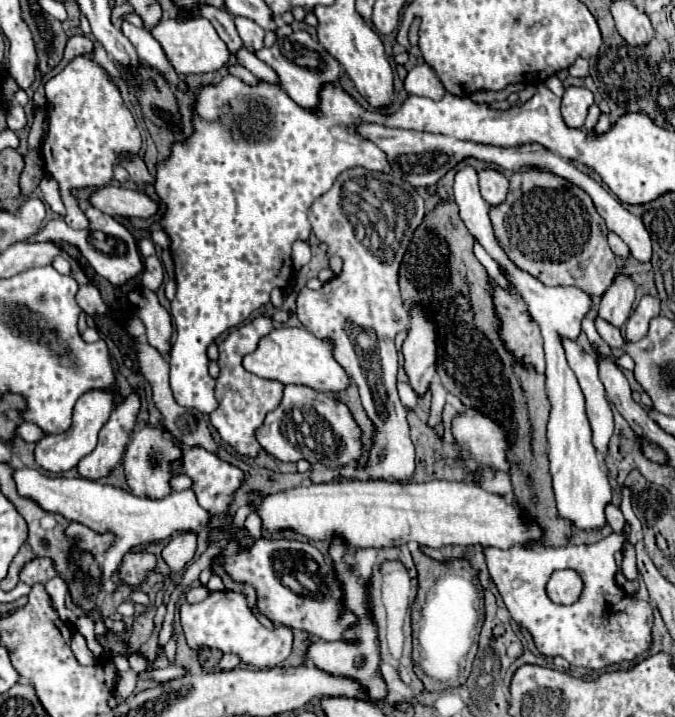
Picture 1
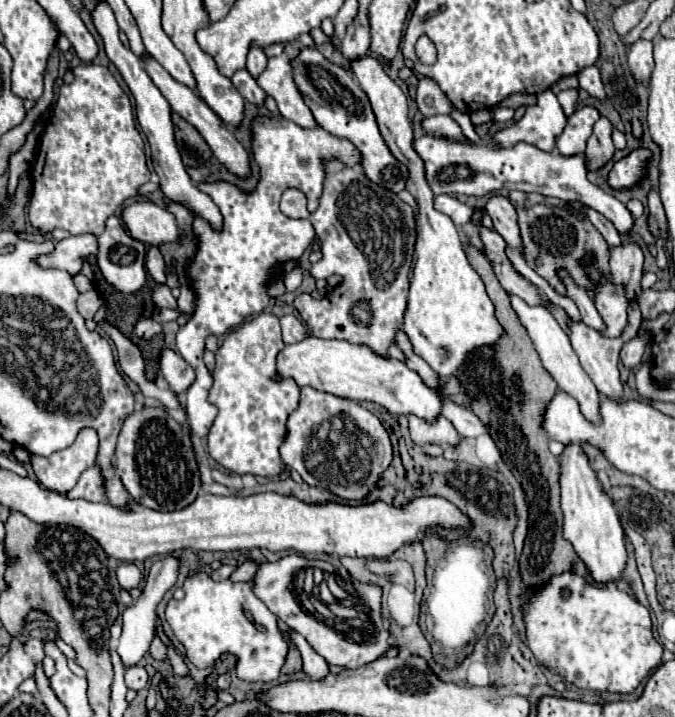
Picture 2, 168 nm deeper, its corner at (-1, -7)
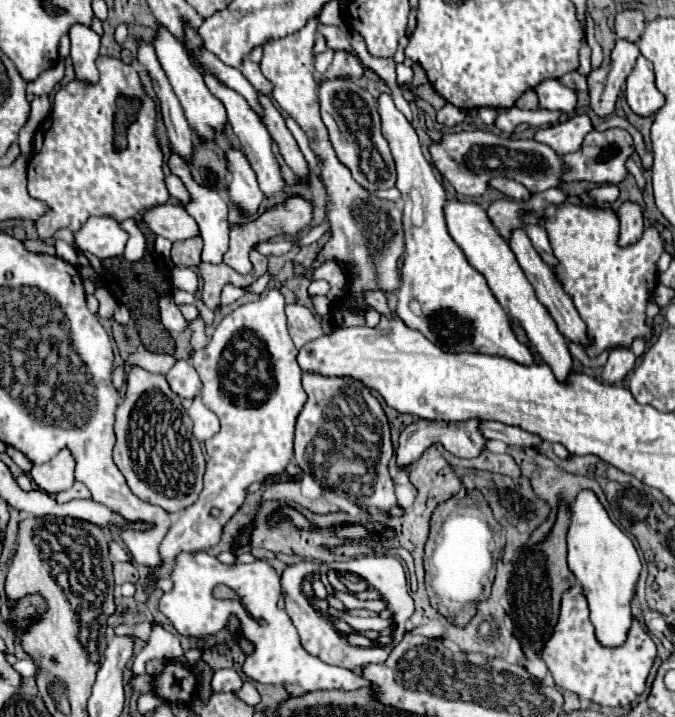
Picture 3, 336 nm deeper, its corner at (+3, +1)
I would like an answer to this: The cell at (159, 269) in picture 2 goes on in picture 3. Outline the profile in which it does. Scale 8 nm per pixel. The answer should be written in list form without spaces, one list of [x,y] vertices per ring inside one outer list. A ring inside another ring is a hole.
[[[161,294],[157,298],[157,304],[159,304],[159,316],[161,316],[161,324],[169,330],[169,332],[181,332],[187,328],[187,322],[185,318],[181,316],[181,312],[175,308],[175,302],[171,296],[167,294]]]

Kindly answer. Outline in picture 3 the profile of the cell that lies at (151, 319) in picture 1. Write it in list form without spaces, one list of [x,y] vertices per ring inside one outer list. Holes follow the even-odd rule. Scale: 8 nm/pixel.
[[[177,360],[175,366],[165,374],[171,390],[181,398],[193,398],[201,392],[201,380],[193,364],[187,360]]]

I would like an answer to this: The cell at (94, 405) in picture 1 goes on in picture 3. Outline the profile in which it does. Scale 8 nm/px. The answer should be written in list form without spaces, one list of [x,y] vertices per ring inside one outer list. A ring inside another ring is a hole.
[[[63,448],[49,462],[35,464],[29,474],[39,490],[55,496],[57,492],[67,490],[75,480],[75,456],[69,448]]]

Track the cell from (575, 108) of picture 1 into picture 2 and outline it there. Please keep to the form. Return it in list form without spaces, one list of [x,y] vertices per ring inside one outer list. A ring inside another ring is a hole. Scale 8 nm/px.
[[[583,106],[579,110],[575,110],[569,118],[567,118],[567,126],[565,130],[557,136],[555,146],[563,156],[575,156],[575,154],[583,154],[585,152],[585,144],[587,138],[593,132],[593,124],[599,120],[599,112],[591,106]]]

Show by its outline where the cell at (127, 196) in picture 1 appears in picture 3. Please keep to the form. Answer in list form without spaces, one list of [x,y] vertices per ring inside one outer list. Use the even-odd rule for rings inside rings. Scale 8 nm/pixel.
[[[181,204],[153,206],[143,212],[143,222],[153,234],[163,236],[171,242],[185,240],[199,234],[195,220],[187,214],[187,210]]]

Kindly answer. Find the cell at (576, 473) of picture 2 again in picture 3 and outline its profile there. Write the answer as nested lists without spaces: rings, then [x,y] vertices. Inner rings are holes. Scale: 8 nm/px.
[[[581,490],[571,504],[567,544],[567,562],[585,590],[597,640],[603,646],[611,648],[623,644],[623,640],[627,638],[627,628],[631,624],[631,596],[641,572],[641,560],[631,538],[627,538],[627,534],[609,518],[605,506],[599,502],[593,490]]]

